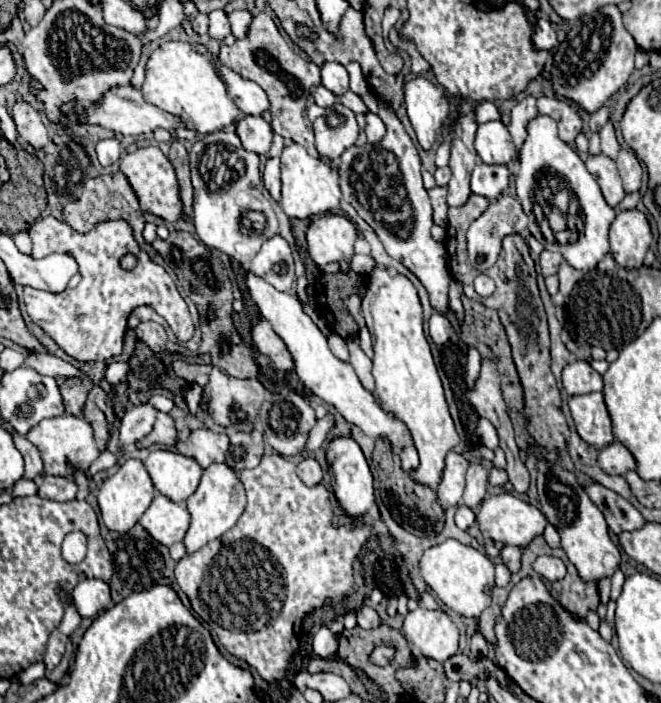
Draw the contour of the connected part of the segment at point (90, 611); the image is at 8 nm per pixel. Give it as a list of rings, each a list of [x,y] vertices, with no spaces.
[[[84,579],[74,589],[74,603],[82,617],[96,617],[110,605],[110,585],[102,579]]]

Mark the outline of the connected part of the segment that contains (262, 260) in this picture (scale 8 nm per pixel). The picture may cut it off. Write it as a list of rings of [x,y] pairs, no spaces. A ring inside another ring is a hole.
[[[280,235],[268,239],[258,251],[258,255],[252,259],[250,273],[262,277],[278,291],[292,291],[296,277],[294,277],[294,259],[290,245]]]

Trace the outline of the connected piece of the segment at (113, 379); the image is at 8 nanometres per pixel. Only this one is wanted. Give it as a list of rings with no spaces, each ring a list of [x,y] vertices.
[[[114,361],[108,365],[108,371],[106,371],[106,381],[110,385],[116,385],[120,383],[128,373],[128,363],[122,363],[122,361]]]

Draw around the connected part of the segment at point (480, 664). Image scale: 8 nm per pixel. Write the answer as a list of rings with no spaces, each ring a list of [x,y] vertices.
[[[456,653],[454,657],[444,661],[444,673],[446,673],[448,679],[454,679],[454,681],[460,681],[460,679],[474,681],[476,677],[484,677],[486,671],[492,677],[496,677],[502,687],[506,687],[506,673],[486,657],[482,657],[478,661],[472,661],[470,657],[466,657],[462,653]]]

